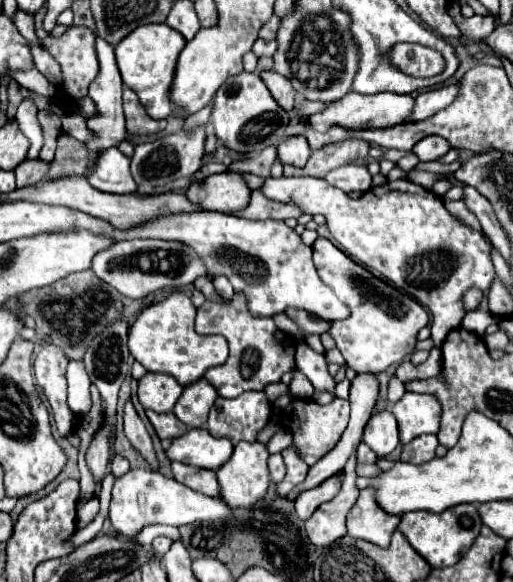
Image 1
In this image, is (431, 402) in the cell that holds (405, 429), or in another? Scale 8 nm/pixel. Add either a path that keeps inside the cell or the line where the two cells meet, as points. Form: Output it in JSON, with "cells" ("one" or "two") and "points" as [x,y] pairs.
{"cells":"one","points":[[418,418]]}

